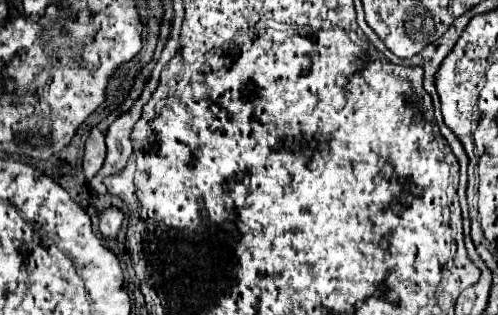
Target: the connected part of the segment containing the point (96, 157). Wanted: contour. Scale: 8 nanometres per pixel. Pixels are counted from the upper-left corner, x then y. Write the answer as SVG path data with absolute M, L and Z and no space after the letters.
M116 108L114 112L110 112L98 126L94 126L90 130L90 136L86 140L86 146L84 146L84 158L82 158L82 170L84 170L84 176L86 180L90 180L102 166L104 158L106 158L106 144L104 144L104 136L106 136L106 128L116 120L116 116L120 114L122 110Z

